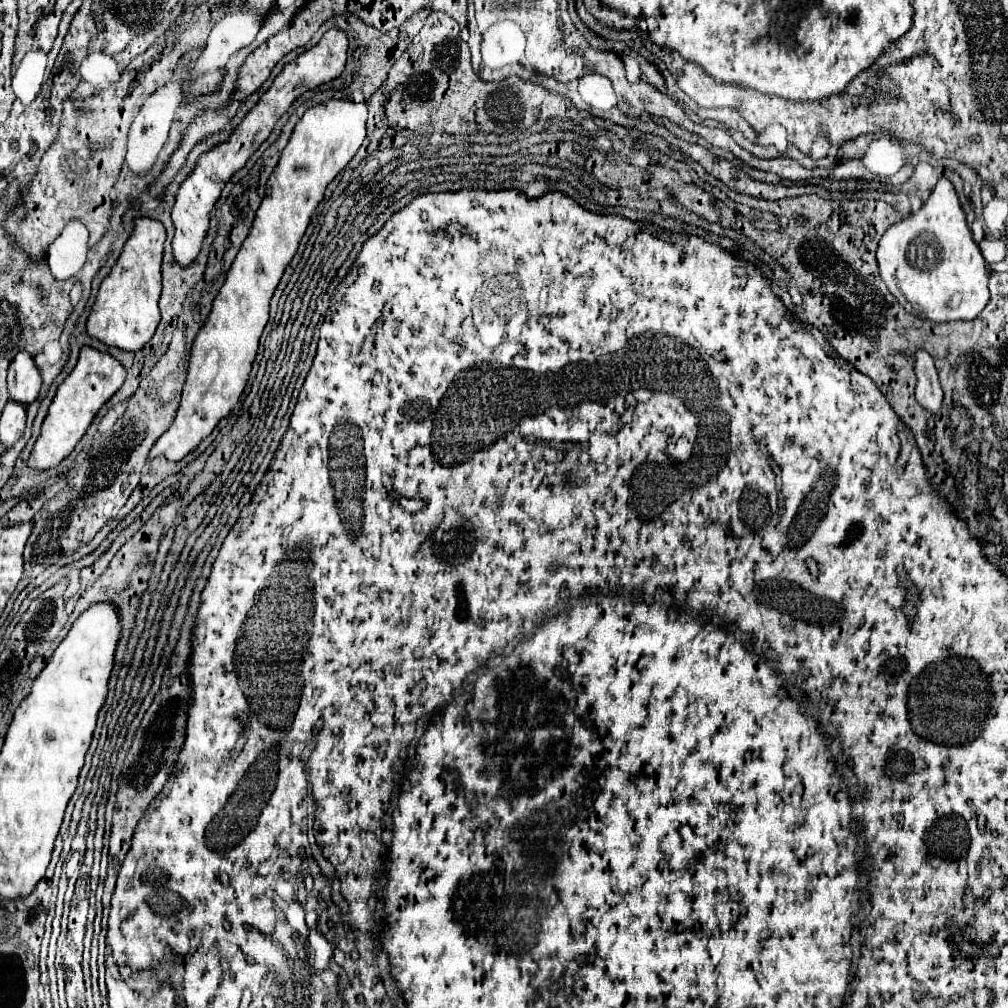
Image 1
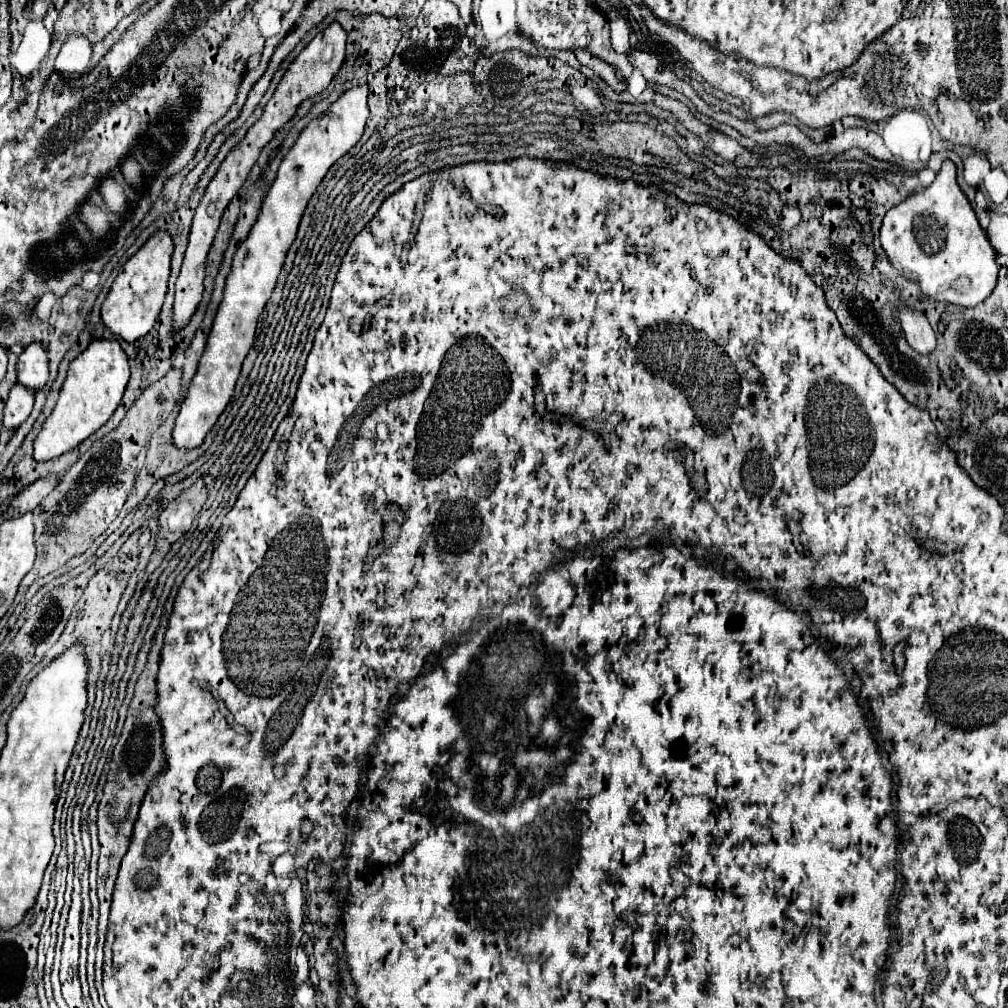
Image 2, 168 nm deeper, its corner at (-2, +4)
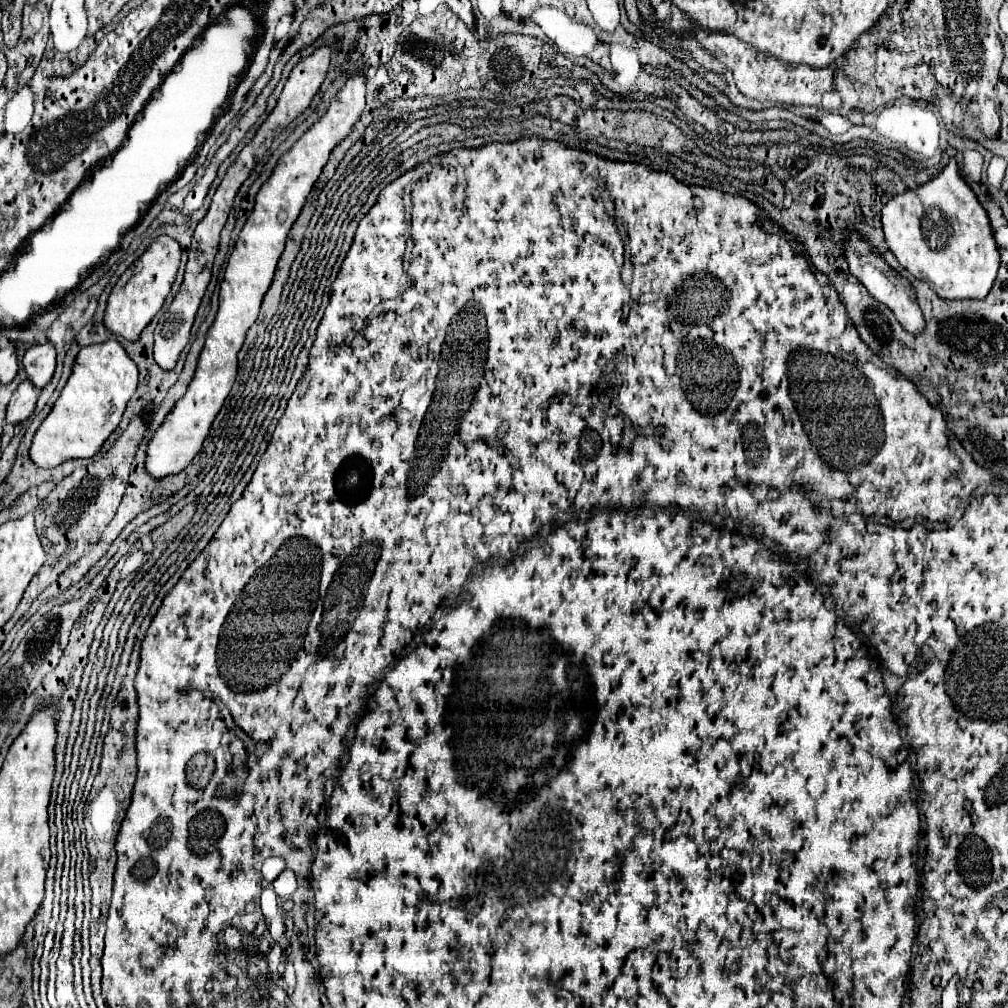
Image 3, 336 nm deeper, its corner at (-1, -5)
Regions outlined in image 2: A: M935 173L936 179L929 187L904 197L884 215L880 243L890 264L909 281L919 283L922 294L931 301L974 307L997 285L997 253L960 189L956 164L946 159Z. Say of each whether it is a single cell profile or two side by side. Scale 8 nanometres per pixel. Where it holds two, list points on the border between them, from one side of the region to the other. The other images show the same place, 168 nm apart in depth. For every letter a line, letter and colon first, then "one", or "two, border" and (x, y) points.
A: one

